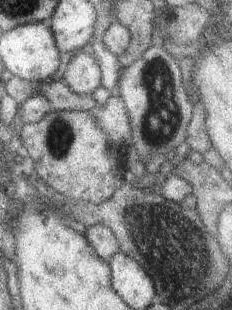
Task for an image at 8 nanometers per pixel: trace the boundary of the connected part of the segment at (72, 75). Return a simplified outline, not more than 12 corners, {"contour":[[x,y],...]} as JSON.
{"contour":[[88,48],[73,55],[63,82],[91,96],[102,73]]}

